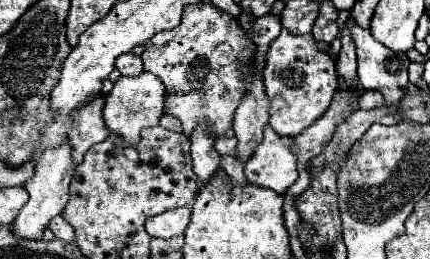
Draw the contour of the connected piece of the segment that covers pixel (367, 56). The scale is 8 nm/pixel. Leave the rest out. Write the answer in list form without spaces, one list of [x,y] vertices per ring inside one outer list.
[[[350,25],[350,33],[352,39],[356,43],[356,55],[358,55],[358,81],[364,89],[370,91],[378,91],[384,95],[386,107],[390,109],[390,113],[400,111],[398,105],[404,99],[404,89],[408,87],[408,57],[406,53],[396,53],[388,47],[384,47],[382,43],[378,43],[368,29],[360,29],[358,25]]]

